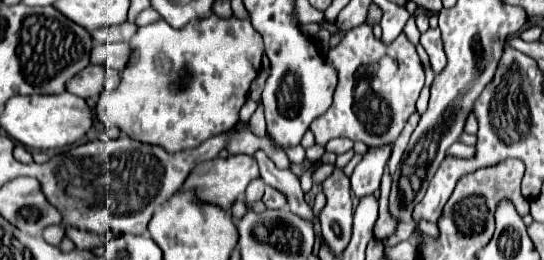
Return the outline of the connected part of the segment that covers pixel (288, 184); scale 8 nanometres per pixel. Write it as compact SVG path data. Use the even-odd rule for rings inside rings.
M255 153L255 159L259 163L259 169L261 169L261 179L275 187L277 191L281 191L285 197L287 197L287 205L289 209L295 213L295 215L301 215L303 219L311 219L313 225L315 225L315 231L321 233L321 227L319 227L319 221L313 217L313 211L311 207L305 203L303 199L303 191L299 187L299 177L293 173L293 171L279 171L275 167L275 163L265 155L265 153Z

